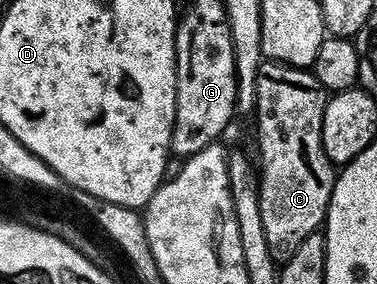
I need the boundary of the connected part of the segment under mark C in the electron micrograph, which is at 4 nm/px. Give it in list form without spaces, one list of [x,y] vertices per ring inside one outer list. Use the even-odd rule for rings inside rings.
[[[265,60],[258,67],[256,80],[256,141],[260,144],[258,159],[258,186],[260,188],[260,210],[262,227],[266,227],[266,243],[270,243],[270,255],[278,263],[286,262],[298,243],[325,224],[332,189],[336,186],[337,170],[322,147],[322,115],[330,94],[318,83],[318,79],[306,69],[295,69],[292,65],[280,65]]]

